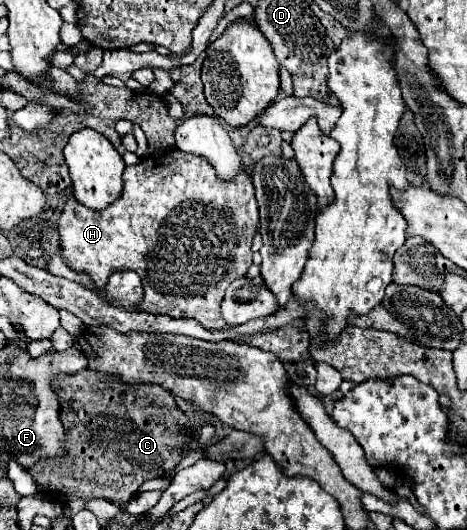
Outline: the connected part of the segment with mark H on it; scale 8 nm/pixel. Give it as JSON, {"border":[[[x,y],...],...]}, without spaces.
{"border":[[[171,149],[159,155],[153,153],[141,159],[135,167],[125,167],[123,185],[123,195],[117,203],[103,211],[89,211],[79,205],[75,197],[67,199],[59,217],[59,245],[65,265],[73,271],[85,273],[99,291],[103,291],[111,273],[131,269],[141,275],[145,291],[137,311],[167,315],[173,319],[195,319],[209,331],[223,329],[225,321],[219,305],[225,287],[247,273],[251,265],[251,239],[259,225],[255,191],[249,175],[239,175],[235,183],[219,183],[209,163],[203,163],[197,155]]]}

